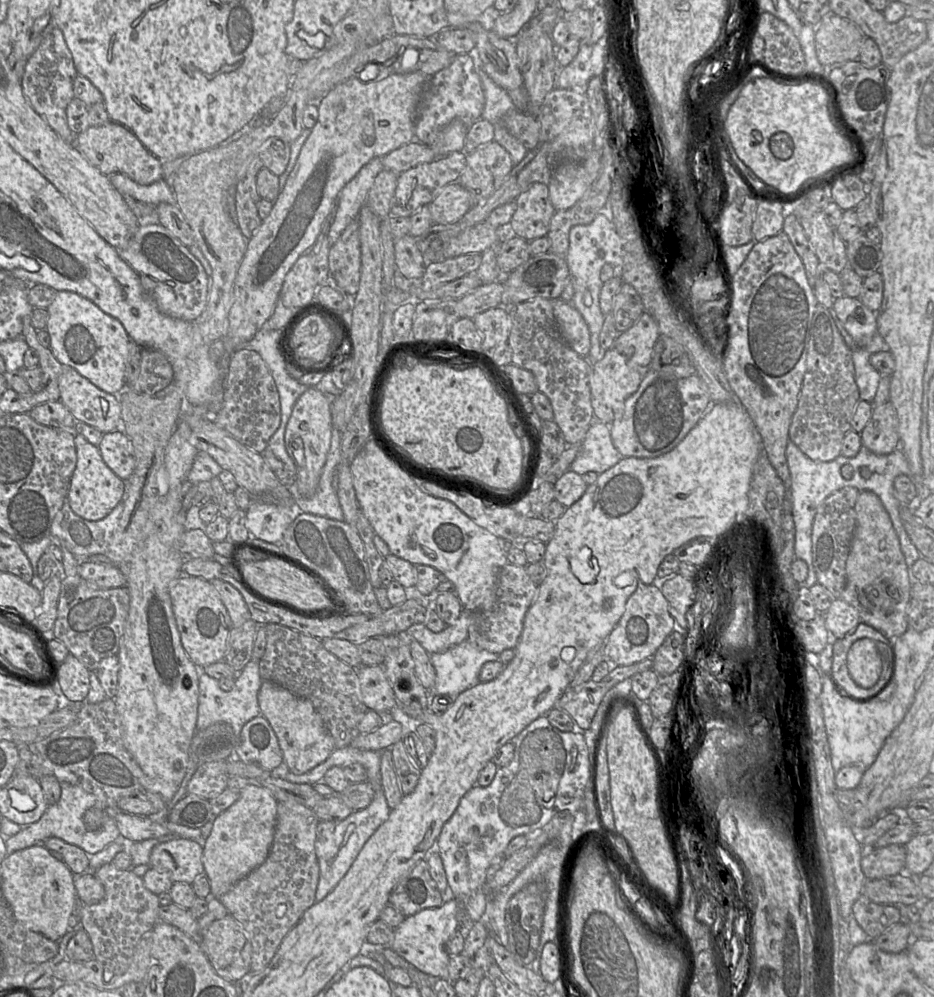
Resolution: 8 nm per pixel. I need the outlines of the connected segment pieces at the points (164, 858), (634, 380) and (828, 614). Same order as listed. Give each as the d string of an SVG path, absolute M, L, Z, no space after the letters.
M172 836L169 841L162 842L152 849L149 866L169 873L174 883L192 884L197 877L204 874L202 855L203 847L196 841Z
M614 348L592 366L591 403L594 416L611 423L621 411L627 398L639 388L643 371Z
M835 598L824 613L826 629L835 637L843 638L854 632L861 622L857 610L841 598Z

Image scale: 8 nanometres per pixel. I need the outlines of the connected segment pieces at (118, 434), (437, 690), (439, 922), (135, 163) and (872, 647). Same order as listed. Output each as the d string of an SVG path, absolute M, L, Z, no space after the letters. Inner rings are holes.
M121 430L104 433L98 445L106 465L121 479L127 480L135 468L131 439Z
M469 640L440 653L430 654L436 671L432 694L447 694L457 697L476 686L482 666L489 661L500 661L499 654L472 645Z
M454 898L445 901L439 907L422 909L414 915L405 917L394 929L394 939L389 947L423 973L439 979L448 979L448 943L458 931L459 906L460 902Z
M110 120L102 126L90 126L76 135L75 146L106 176L121 173L141 185L149 185L163 179L163 161L151 154L129 128L117 122Z
M870 638L856 640L848 651L847 666L852 680L858 687L873 687L874 692L878 689L882 658L876 641Z

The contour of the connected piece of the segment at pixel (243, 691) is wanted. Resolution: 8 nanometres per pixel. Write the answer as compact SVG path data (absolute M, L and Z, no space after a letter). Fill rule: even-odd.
M253 659L247 663L241 672L236 674L234 686L228 692L221 690L218 680L200 670L197 731L204 730L218 722L225 722L232 727L234 734L239 736L243 726L260 715L258 692L262 682L259 674L259 661Z

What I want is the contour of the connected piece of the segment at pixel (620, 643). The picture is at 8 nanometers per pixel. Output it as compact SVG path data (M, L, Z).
M639 582L626 602L624 614L606 639L606 659L613 666L628 666L652 658L673 631L674 621L661 590L653 584Z

